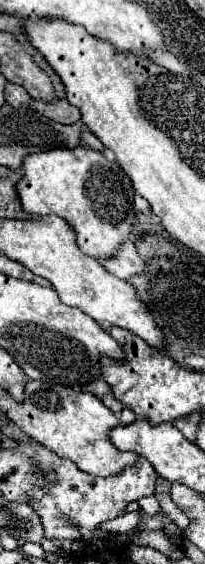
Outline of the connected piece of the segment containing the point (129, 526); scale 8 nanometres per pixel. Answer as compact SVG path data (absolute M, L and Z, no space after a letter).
M130 512L130 514L126 514L126 516L120 516L120 518L116 518L116 520L106 522L102 528L104 528L106 532L118 532L118 534L122 534L122 532L134 532L134 530L140 526L140 522L142 522L140 514L138 514L138 512Z

